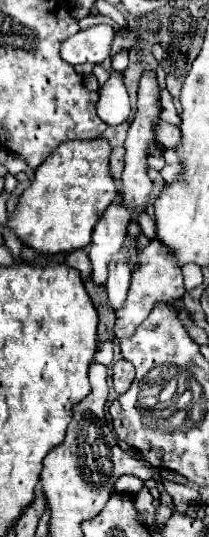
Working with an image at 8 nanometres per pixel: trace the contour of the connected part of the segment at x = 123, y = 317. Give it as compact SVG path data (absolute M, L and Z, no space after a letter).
M151 239L151 243L145 249L141 249L141 253L139 253L139 271L135 271L135 275L131 277L127 303L125 303L123 309L119 309L115 313L117 315L117 319L115 319L115 339L119 341L123 337L131 337L135 333L135 329L149 315L155 301L175 303L175 301L181 301L183 295L185 295L183 273L181 273L179 263L175 261L175 253L165 243L159 243L159 239Z

